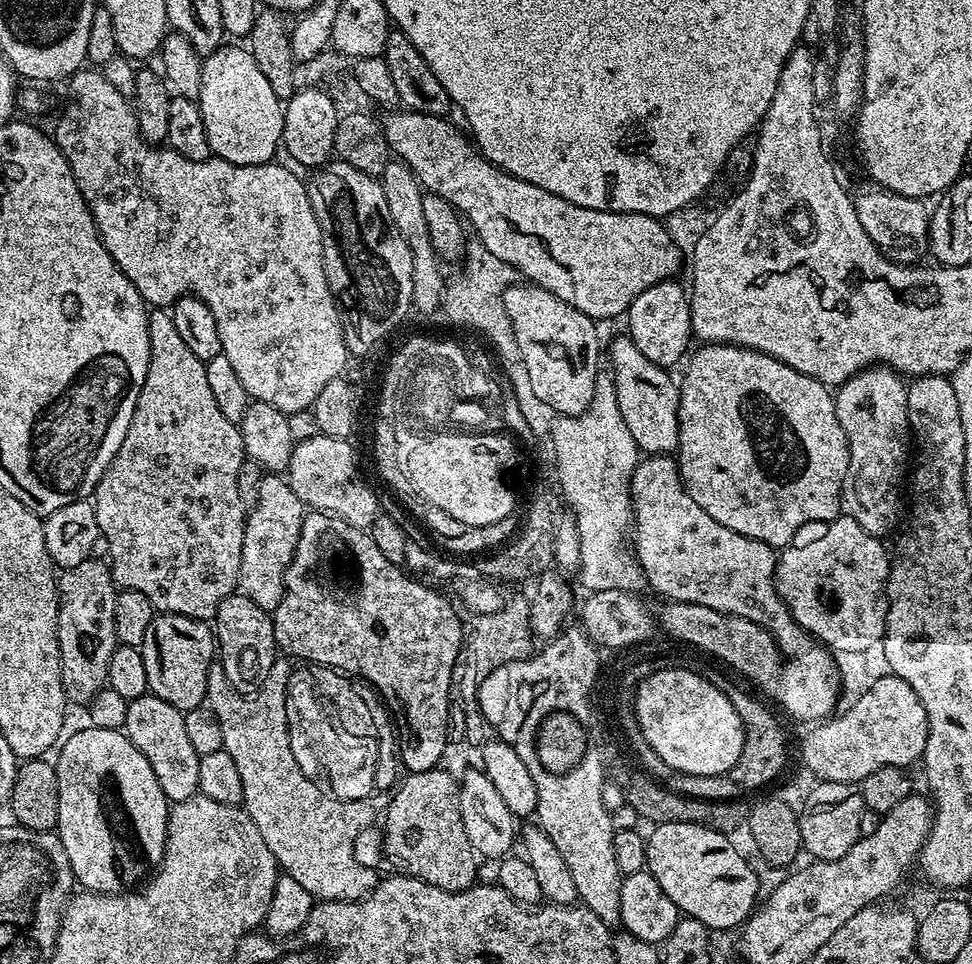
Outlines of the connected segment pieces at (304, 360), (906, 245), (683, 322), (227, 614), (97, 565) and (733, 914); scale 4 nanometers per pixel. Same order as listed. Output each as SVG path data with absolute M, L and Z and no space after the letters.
M81 70L73 74L67 81L68 87L68 105L60 112L60 121L56 124L56 132L54 131L54 139L57 146L64 151L66 162L70 166L70 170L74 174L74 178L78 182L78 190L82 194L82 198L88 203L88 209L92 212L92 217L96 223L96 228L100 232L100 240L106 246L106 250L110 254L110 258L114 258L114 262L122 270L122 274L126 274L126 278L130 278L130 282L134 282L134 286L138 290L138 294L144 299L145 305L155 306L157 309L164 310L176 303L182 296L197 296L202 302L206 302L206 306L210 306L210 314L214 314L214 322L218 322L218 338L222 342L222 354L226 358L230 358L230 366L234 366L234 374L238 374L242 386L246 386L249 397L252 400L261 400L262 402L270 402L270 406L274 406L278 410L282 410L286 414L296 411L306 411L311 409L313 402L318 398L318 394L322 394L322 386L326 386L326 382L337 379L341 375L340 372L347 366L350 361L350 353L346 342L344 341L344 321L342 319L341 309L338 307L338 301L332 295L328 279L326 278L326 270L324 269L324 259L322 258L322 234L318 226L318 218L314 214L314 206L310 206L310 198L308 197L308 185L302 179L299 180L294 173L288 168L283 168L277 162L269 162L267 164L231 164L219 158L209 158L206 160L191 160L182 154L173 152L167 146L153 146L147 140L142 138L142 134L138 130L138 122L136 121L136 111L132 109L129 97L118 94L118 90L114 90L114 86L110 86L110 82L106 82L103 71L100 70Z
M864 182L864 185L854 192L854 199L858 222L862 222L862 230L870 234L870 242L878 246L883 256L897 264L915 265L919 261L916 259L919 258L920 251L924 252L929 247L929 205L923 199L903 196L871 182Z
M675 279L663 280L642 290L642 294L634 298L626 313L626 332L631 336L634 346L638 346L638 350L642 350L642 354L650 362L666 369L671 369L672 364L679 365L685 359L689 351L688 343L693 343L694 340L690 296L685 285L683 288L676 283Z
M242 594L228 596L218 606L214 617L214 635L218 645L218 663L228 675L228 681L241 690L252 690L264 683L270 666L278 659L274 626L269 613L263 612L250 598Z
M90 558L73 568L63 569L58 576L60 613L58 614L58 650L60 651L60 673L65 697L81 706L92 703L92 699L106 687L110 670L110 654L117 646L114 630L114 602L118 585L112 578L111 567L103 559Z
M666 822L657 824L654 834L646 839L647 871L684 916L702 922L710 930L736 930L752 915L761 895L756 869L751 863L748 865L747 858L728 841L731 839L725 833L690 822Z

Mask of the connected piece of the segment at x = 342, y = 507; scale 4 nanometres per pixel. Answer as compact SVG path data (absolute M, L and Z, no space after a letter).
M322 435L295 441L286 469L286 479L294 494L298 494L300 501L309 509L326 512L337 521L345 520L352 530L368 530L378 515L378 496L376 500L375 490L364 481L356 465L352 442L348 438Z

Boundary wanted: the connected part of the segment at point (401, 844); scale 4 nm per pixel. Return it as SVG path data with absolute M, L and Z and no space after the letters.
M440 766L425 772L413 772L405 777L400 789L394 794L391 793L387 809L382 816L385 858L396 867L393 869L397 873L413 876L430 886L438 886L438 890L465 892L477 883L478 857L472 851L470 838L466 838L466 830L460 827L460 785L457 777Z

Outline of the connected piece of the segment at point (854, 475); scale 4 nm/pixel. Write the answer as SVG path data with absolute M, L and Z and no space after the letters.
M872 365L839 385L834 402L848 444L845 507L867 533L887 537L904 516L902 486L906 484L912 452L907 385L893 369Z

